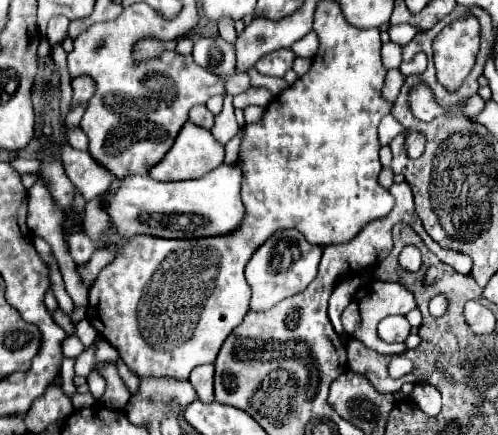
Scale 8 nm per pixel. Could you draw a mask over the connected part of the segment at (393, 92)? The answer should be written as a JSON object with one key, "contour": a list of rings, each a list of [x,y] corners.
{"contour":[[[389,70],[387,72],[387,78],[385,78],[385,88],[383,88],[383,96],[387,98],[387,100],[395,100],[397,98],[397,94],[399,94],[399,90],[401,90],[401,86],[403,86],[403,82],[405,82],[405,76],[401,74],[401,70]]]}

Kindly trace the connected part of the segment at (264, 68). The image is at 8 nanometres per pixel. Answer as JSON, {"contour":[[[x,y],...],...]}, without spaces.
{"contour":[[[285,48],[285,50],[277,50],[277,52],[269,52],[265,54],[257,64],[255,68],[265,74],[265,76],[277,76],[277,78],[283,78],[287,70],[293,68],[293,60],[295,60],[295,52],[291,48]]]}

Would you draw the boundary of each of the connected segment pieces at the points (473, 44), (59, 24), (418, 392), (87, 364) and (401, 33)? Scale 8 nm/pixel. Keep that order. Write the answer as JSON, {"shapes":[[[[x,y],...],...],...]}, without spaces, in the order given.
{"shapes":[[[[473,16],[457,18],[449,26],[445,26],[439,36],[433,40],[433,54],[435,54],[435,68],[437,68],[437,80],[449,90],[449,86],[457,88],[465,80],[465,76],[471,72],[475,58],[479,52],[479,22]]],[[[55,16],[49,20],[49,28],[47,28],[47,38],[49,38],[49,44],[61,44],[63,38],[67,36],[67,26],[69,26],[69,20],[65,16]]],[[[415,384],[410,399],[428,416],[436,416],[442,407],[441,394],[431,384]]],[[[91,346],[89,350],[85,350],[77,360],[75,360],[75,376],[87,376],[89,370],[95,366],[95,356],[93,356],[95,348]]],[[[399,24],[399,26],[393,26],[391,30],[389,30],[389,36],[391,36],[391,42],[395,42],[395,44],[399,44],[399,46],[405,46],[407,42],[411,42],[411,38],[413,38],[413,28],[407,24]]]]}

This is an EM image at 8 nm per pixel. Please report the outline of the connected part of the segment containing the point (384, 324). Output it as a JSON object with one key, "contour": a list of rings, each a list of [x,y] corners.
{"contour":[[[387,316],[379,324],[379,338],[385,342],[403,342],[409,336],[409,322],[405,316]]]}

